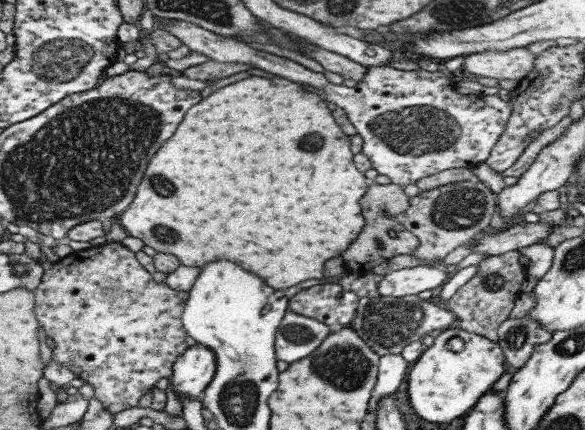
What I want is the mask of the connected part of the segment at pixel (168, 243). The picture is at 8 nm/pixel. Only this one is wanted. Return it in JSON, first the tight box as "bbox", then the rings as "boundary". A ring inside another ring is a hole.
{"bbox":[115,77,368,290],"boundary":[[[248,77],[216,89],[214,93],[202,95],[199,103],[194,104],[176,127],[172,137],[164,141],[150,159],[144,177],[136,189],[136,195],[124,211],[121,211],[115,220],[124,229],[127,236],[142,240],[144,245],[152,247],[158,253],[168,253],[178,259],[184,267],[202,267],[210,261],[230,261],[262,277],[271,288],[283,290],[297,285],[306,279],[322,279],[322,265],[326,259],[338,257],[358,235],[364,226],[365,219],[360,215],[360,207],[356,205],[358,199],[365,194],[368,179],[361,171],[356,171],[352,165],[353,154],[348,135],[343,133],[334,122],[330,109],[324,104],[322,96],[309,93],[299,87],[296,82],[286,79],[264,79],[264,77]],[[168,209],[178,209],[182,217],[174,217]]]}

